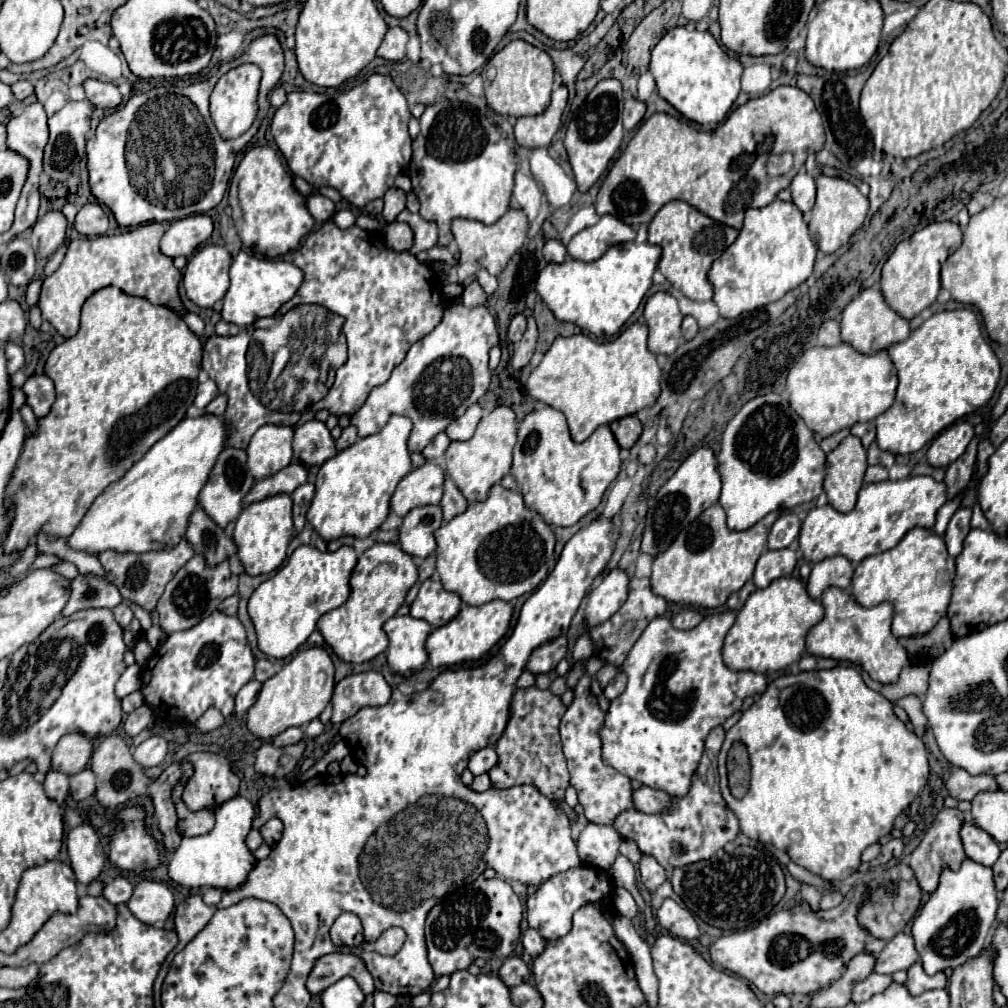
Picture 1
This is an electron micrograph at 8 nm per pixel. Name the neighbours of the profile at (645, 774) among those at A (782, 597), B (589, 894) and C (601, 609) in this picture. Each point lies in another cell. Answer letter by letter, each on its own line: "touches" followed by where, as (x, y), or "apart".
A: touches (722, 656)
B: apart
C: apart

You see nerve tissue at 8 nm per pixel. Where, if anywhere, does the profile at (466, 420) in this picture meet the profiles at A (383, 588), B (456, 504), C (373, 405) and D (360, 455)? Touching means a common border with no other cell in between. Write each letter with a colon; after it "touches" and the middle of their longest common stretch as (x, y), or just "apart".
A: apart
B: apart
C: touches (459, 416)
D: apart

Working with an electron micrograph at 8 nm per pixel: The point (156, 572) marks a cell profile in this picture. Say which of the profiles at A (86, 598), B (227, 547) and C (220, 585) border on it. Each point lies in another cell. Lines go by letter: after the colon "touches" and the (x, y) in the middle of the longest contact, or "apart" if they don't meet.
A: touches (115, 586)
B: touches (191, 547)
C: touches (173, 577)

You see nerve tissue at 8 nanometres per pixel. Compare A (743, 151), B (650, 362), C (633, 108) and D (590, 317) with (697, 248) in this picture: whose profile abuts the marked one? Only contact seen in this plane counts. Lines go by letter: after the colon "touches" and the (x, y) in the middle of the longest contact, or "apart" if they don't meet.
A: touches (695, 208)
B: apart
C: apart
D: touches (660, 251)

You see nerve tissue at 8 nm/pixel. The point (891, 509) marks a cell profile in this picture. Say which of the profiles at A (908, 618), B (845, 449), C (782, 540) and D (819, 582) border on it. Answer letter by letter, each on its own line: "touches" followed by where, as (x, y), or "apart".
A: touches (895, 545)
B: touches (851, 509)
C: touches (799, 533)
D: touches (837, 555)

